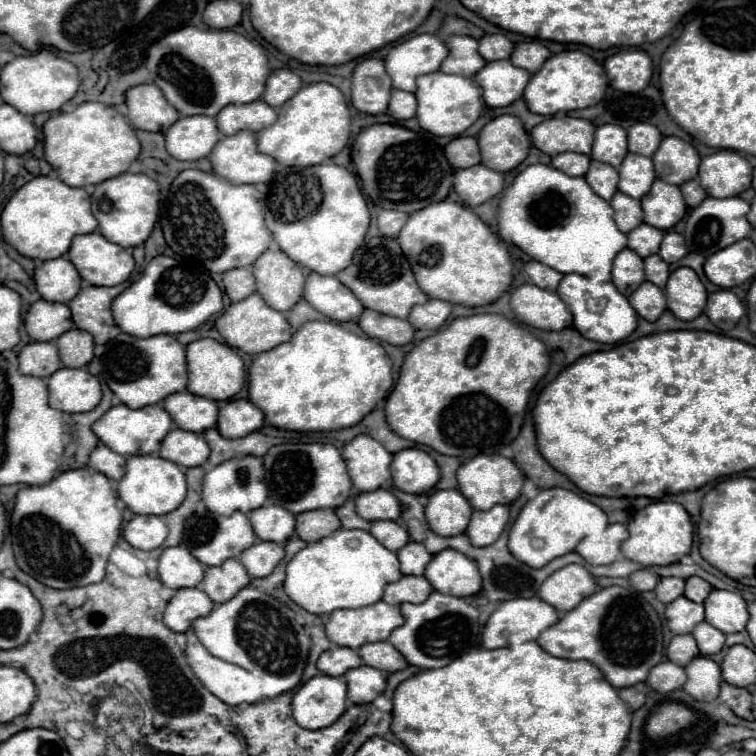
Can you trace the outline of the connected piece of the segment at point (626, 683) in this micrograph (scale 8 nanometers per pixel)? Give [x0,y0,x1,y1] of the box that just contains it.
[537,587,663,687]

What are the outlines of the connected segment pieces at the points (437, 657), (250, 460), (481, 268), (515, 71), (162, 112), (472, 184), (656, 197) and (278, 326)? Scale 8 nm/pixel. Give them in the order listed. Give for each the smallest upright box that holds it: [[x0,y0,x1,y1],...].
[[389,591,481,669],[203,455,269,517],[397,201,513,307],[473,61,531,107],[125,83,179,133],[455,165,503,207],[641,179,687,231],[215,293,293,355]]

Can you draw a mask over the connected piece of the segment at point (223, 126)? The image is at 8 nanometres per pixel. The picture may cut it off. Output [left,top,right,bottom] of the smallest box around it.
[217,101,277,135]

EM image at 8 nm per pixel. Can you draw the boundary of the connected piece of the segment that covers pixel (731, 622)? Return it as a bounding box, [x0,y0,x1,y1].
[705,589,749,635]

